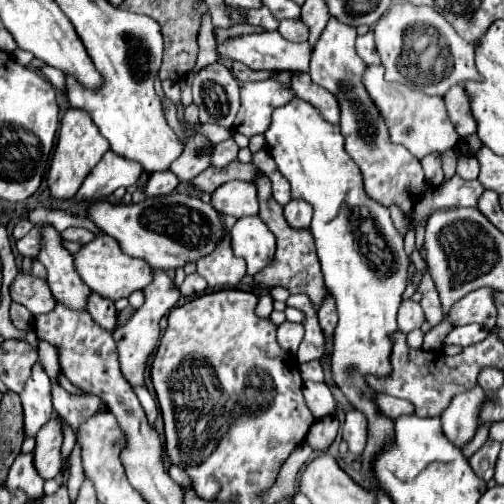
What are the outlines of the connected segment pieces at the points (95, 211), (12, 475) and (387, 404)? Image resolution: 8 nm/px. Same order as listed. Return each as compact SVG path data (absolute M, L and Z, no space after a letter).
M181 193L147 197L139 205L113 205L101 199L101 203L89 207L87 217L99 227L99 231L113 237L123 253L145 259L153 269L163 271L183 267L189 261L209 255L215 251L223 235L219 213L199 197Z
M21 453L15 459L5 485L11 491L23 489L29 497L37 497L43 493L43 479L41 475L37 475L37 469L33 467L33 453Z
M377 395L377 405L379 405L381 413L391 417L391 419L397 419L401 415L411 415L415 411L415 407L409 401L389 397L389 395Z

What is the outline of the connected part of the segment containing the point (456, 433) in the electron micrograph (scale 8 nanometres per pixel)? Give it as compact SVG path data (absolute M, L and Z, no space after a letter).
M471 387L471 391L463 391L461 395L455 395L449 403L449 407L441 413L441 427L445 437L455 445L463 447L469 443L477 431L477 415L479 405L485 397L485 391L481 387Z

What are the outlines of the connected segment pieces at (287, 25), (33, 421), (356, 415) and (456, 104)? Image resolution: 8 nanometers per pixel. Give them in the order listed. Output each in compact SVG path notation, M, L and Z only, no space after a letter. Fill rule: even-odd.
M285 19L279 23L279 33L293 43L303 43L309 37L309 27L301 19Z
M37 363L33 367L31 377L27 379L21 395L23 411L25 411L25 435L37 435L37 431L51 419L53 415L53 403L51 403L51 383L41 367Z
M351 409L343 423L343 439L349 443L349 451L353 455L361 455L367 443L367 423L361 411Z
M461 85L449 89L449 93L443 97L447 111L449 111L449 119L455 125L457 133L461 137L469 137L477 133L477 121L471 115L471 103L469 103L469 95L465 95L465 89Z

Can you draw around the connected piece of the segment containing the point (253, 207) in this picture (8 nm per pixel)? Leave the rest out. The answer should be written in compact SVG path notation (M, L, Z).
M231 181L221 185L213 195L211 195L211 205L233 217L243 217L243 215L257 215L259 213L259 203L257 203L257 187L253 181Z

